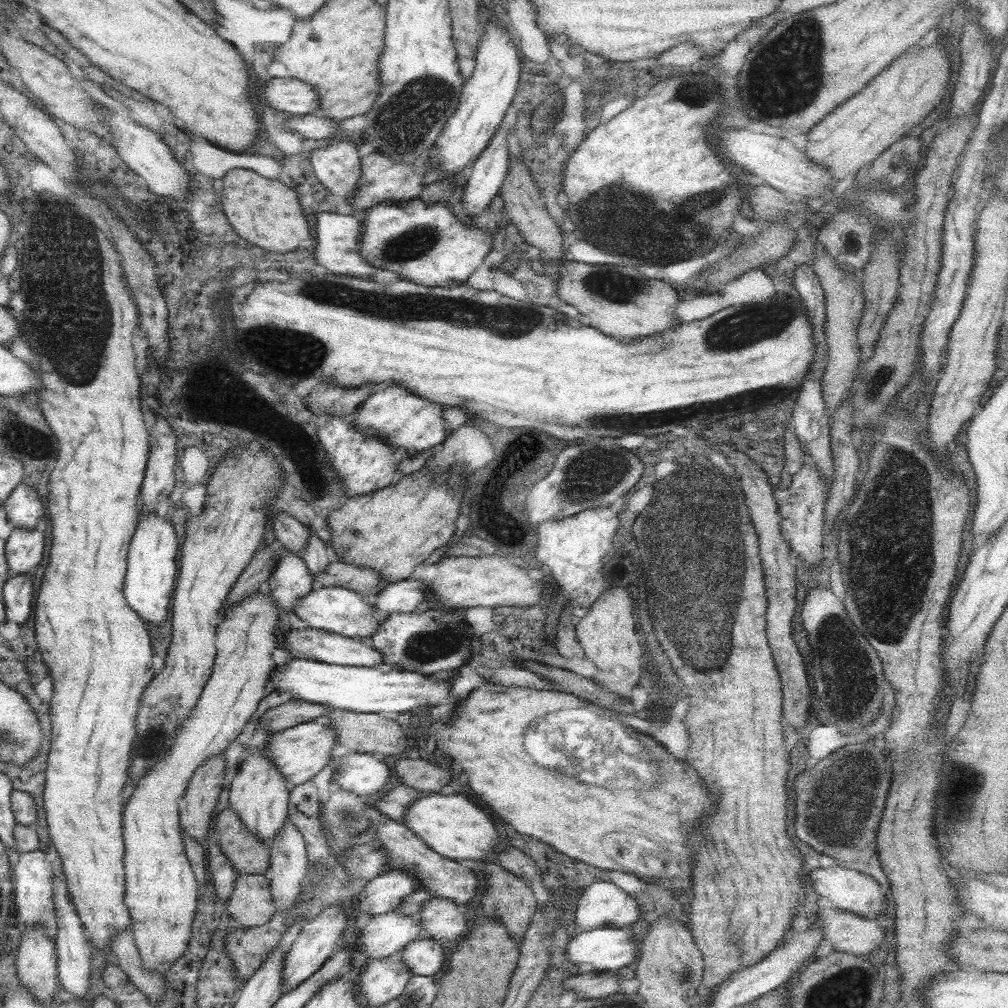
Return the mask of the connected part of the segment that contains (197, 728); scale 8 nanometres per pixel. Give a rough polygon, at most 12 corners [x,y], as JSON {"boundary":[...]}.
{"boundary":[[274,540],[225,595],[216,655],[122,809],[141,969],[182,955],[199,888],[178,804],[267,695]]}

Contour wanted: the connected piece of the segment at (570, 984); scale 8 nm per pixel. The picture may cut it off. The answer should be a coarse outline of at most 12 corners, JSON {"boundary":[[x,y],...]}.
{"boundary":[[597,971],[563,980],[583,1000],[620,991],[620,978]]}

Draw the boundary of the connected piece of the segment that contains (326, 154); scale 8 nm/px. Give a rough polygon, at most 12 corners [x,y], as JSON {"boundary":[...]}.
{"boundary":[[333,140],[307,153],[334,212],[349,214],[358,147]]}

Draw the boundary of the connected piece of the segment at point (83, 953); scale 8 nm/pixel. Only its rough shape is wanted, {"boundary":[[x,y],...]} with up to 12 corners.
{"boundary":[[59,862],[53,868],[56,978],[87,994],[94,946],[85,936]]}

